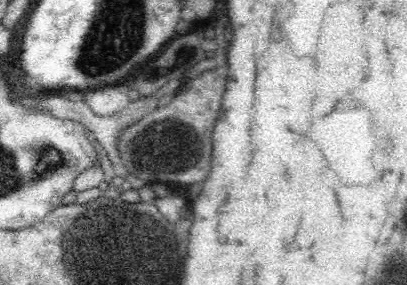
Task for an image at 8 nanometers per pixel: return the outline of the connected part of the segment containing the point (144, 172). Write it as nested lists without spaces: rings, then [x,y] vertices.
[[[215,70],[205,71],[181,86],[169,105],[123,126],[116,133],[116,149],[128,174],[137,176],[145,185],[191,185],[209,176],[212,135],[225,94],[225,79]]]

